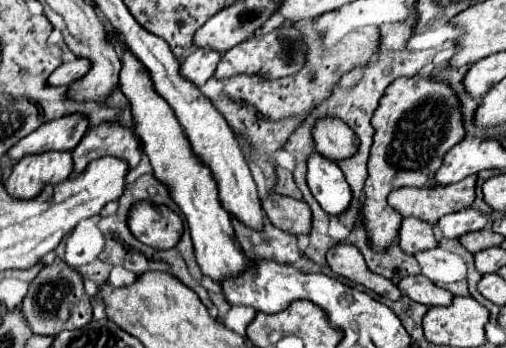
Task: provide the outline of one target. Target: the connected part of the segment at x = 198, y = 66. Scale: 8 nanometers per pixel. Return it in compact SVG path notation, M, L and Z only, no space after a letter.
M198 47L198 49L194 49L194 53L190 53L184 59L180 71L194 85L202 87L214 75L220 59L222 59L222 53L218 53L218 51L210 49L210 47Z

